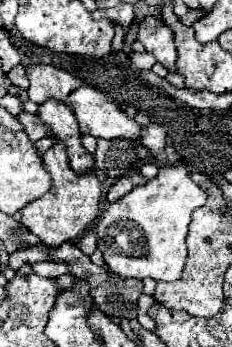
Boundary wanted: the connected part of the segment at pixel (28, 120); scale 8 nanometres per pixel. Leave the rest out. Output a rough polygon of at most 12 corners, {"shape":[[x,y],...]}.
{"shape":[[23,112],[17,120],[33,142],[55,138],[39,116]]}

